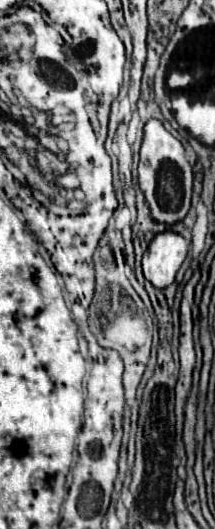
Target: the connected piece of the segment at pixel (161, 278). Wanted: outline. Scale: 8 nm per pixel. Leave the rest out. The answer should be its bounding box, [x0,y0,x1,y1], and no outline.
[142,231,188,289]

